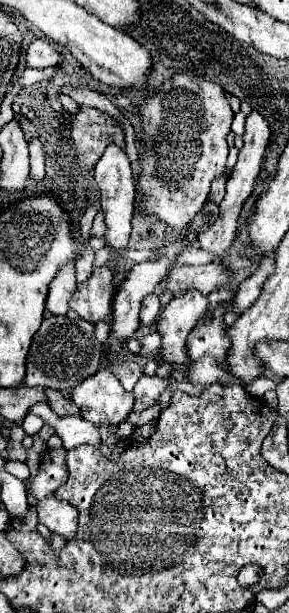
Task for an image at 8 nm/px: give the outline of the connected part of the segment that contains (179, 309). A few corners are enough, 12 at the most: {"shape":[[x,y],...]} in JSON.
{"shape":[[187,291],[163,307],[159,365],[187,363],[185,339],[209,301]]}

